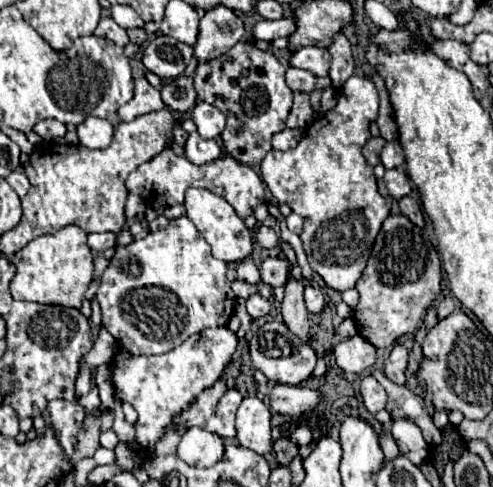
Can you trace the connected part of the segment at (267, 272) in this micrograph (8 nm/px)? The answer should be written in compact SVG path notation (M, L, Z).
M272 254L262 262L260 272L262 272L264 284L268 284L272 288L274 286L284 286L286 278L290 274L290 262L282 254Z

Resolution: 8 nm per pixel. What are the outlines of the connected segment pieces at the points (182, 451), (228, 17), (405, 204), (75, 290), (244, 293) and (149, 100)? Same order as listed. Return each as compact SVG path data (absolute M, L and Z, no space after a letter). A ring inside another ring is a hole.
M188 428L178 444L178 458L190 466L214 466L224 454L224 440L204 428Z
M212 8L200 20L200 34L198 42L194 44L194 56L198 62L216 60L242 38L242 20L228 8Z
M404 196L404 198L400 200L400 210L402 210L402 214L404 214L410 222L414 222L414 224L420 226L420 228L424 228L424 216L422 216L422 210L420 210L420 204L418 204L416 198Z
M66 226L56 234L46 234L32 240L14 256L16 276L10 284L12 298L38 304L58 304L68 308L82 308L84 292L94 278L92 252L86 244L86 232L78 226Z
M236 280L232 282L231 288L237 297L242 297L247 300L252 294L258 291L259 283L260 282L256 283L255 285L249 285L241 280Z
M144 76L134 80L136 88L134 88L134 98L124 104L122 108L118 108L118 118L120 122L130 122L138 116L144 116L148 112L156 112L164 108L164 102L160 98L160 90L154 88Z

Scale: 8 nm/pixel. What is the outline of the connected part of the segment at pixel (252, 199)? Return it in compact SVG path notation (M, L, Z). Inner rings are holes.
M166 148L162 154L154 156L150 162L138 166L126 180L126 188L130 192L138 192L144 202L152 204L152 202L160 202L160 204L182 204L184 202L184 192L190 186L198 186L198 188L208 188L214 194L226 198L234 210L238 212L240 218L246 218L248 214L254 212L254 208L258 204L264 202L264 182L260 180L260 176L246 164L236 162L234 158L226 156L226 158L218 158L212 160L208 164L196 166L192 162L188 162L186 158L178 158L172 148Z

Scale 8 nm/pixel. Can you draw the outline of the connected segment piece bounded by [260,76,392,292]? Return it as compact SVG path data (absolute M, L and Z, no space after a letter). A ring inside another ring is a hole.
M350 76L346 84L340 90L338 104L334 110L326 112L320 120L316 120L300 140L300 144L292 150L278 152L270 150L268 156L260 164L260 174L266 186L270 188L272 196L278 202L286 202L292 212L296 212L304 220L304 230L300 234L302 246L308 258L310 268L322 276L326 286L332 290L344 292L348 288L354 288L360 280L362 272L366 270L366 262L372 252L372 244L380 232L382 222L390 214L392 202L386 202L386 198L376 188L376 176L374 168L368 166L366 158L362 156L362 146L370 138L370 124L378 116L378 92L370 78L366 76Z

